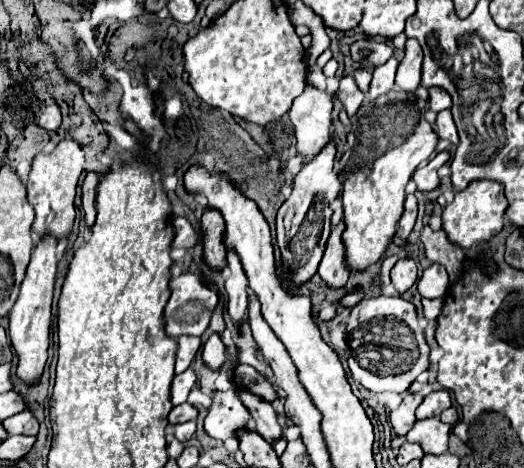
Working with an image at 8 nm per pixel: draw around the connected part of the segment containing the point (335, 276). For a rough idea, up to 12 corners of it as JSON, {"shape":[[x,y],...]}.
{"shape":[[344,223],[332,229],[318,267],[322,283],[330,289],[346,285]]}

